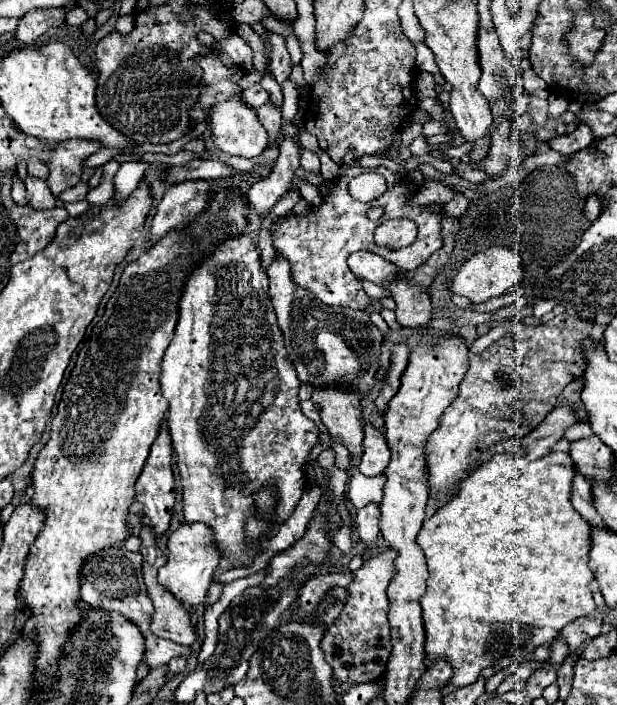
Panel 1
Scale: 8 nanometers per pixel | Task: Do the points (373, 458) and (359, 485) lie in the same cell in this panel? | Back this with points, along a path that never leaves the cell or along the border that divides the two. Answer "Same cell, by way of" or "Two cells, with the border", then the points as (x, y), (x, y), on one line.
Two cells, with the border (357, 468), (358, 471), (361, 474), (366, 475), (367, 478), (377, 477), (378, 475), (384, 474)

